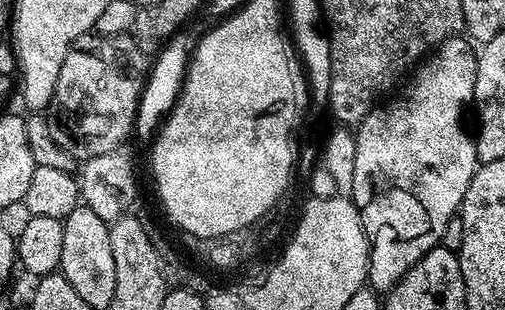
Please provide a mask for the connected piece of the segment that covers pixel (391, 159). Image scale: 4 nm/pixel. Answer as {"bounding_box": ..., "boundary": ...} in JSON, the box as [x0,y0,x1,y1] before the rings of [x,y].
{"bounding_box":[350,37,479,292],"boundary":[[[466,37],[446,38],[440,46],[435,47],[430,56],[422,59],[414,67],[413,73],[410,75],[410,78],[412,77],[411,83],[409,83],[409,78],[406,85],[402,87],[402,90],[404,89],[403,94],[396,93],[390,100],[373,107],[369,112],[369,116],[365,116],[365,120],[361,120],[354,131],[355,143],[357,144],[357,161],[355,171],[353,171],[353,188],[351,189],[350,197],[363,218],[363,231],[367,234],[369,243],[367,282],[370,289],[376,292],[390,292],[433,247],[440,245],[444,241],[443,237],[446,236],[447,229],[450,228],[451,222],[453,226],[459,213],[459,207],[463,204],[465,188],[469,188],[469,180],[473,180],[475,175],[477,169],[475,139],[472,131],[467,131],[467,126],[463,123],[463,117],[466,116],[467,109],[470,111],[475,101],[475,85],[477,84],[477,64],[479,60],[476,51],[474,49],[471,51],[471,49],[473,49],[472,43]]]}

